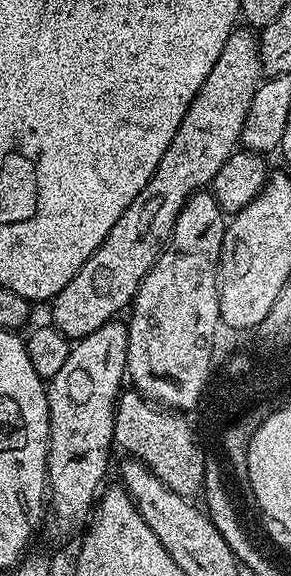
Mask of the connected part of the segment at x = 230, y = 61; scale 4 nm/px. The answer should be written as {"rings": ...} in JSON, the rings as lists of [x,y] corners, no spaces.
{"rings":[[[236,26],[225,42],[225,50],[221,50],[221,58],[213,62],[213,70],[201,82],[201,90],[197,90],[189,110],[185,110],[185,118],[181,118],[173,142],[169,142],[169,150],[161,154],[161,162],[157,162],[157,170],[153,170],[141,194],[117,218],[113,230],[109,230],[99,249],[77,270],[69,286],[50,301],[50,323],[69,341],[85,339],[93,330],[116,319],[119,311],[134,301],[145,274],[149,274],[171,236],[185,202],[194,192],[206,189],[217,170],[240,147],[242,126],[260,83],[256,33],[250,27]]]}

